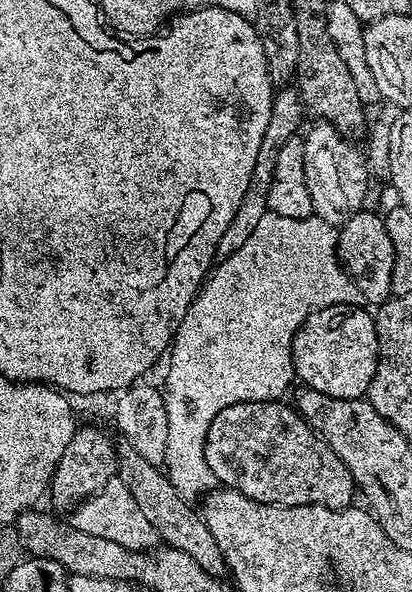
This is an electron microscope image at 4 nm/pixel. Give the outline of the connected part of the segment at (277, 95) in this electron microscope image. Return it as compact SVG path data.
M287 85L275 90L272 101L272 117L268 117L268 129L264 129L264 141L260 141L260 153L256 153L256 166L252 169L252 181L248 181L248 193L244 193L244 201L236 208L236 217L232 217L232 225L224 229L224 237L220 237L217 258L223 260L228 258L248 237L252 237L252 229L264 217L268 210L268 189L272 189L272 173L276 173L276 157L280 157L280 145L288 141L288 137L299 134L298 126L302 123L302 111L304 115L304 104L293 86Z

